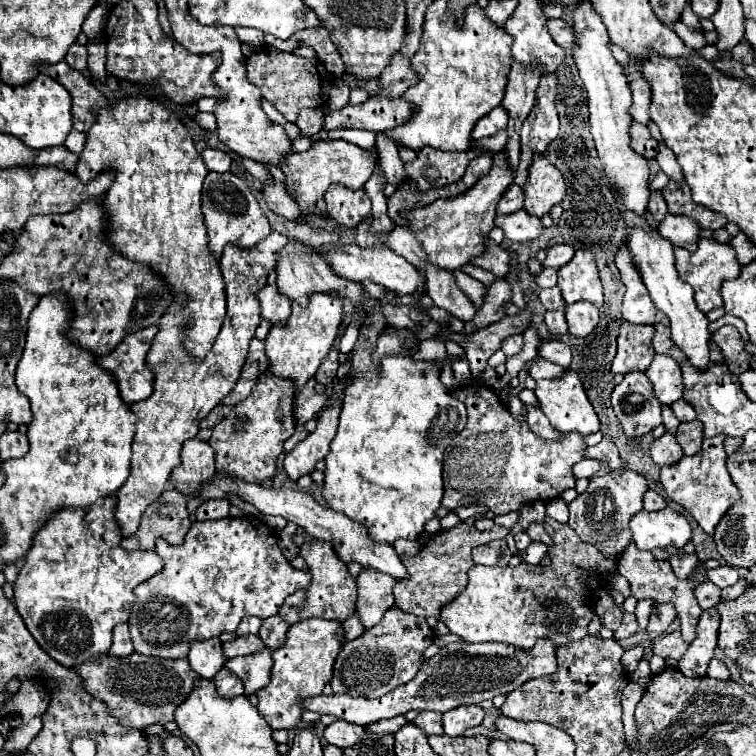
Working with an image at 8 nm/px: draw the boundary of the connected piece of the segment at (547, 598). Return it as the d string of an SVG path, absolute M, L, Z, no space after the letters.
M545 517L545 522L555 530L551 536L553 544L549 546L549 552L547 552L551 560L549 568L541 564L529 566L525 562L521 562L515 568L513 566L505 566L505 568L473 566L469 570L469 584L463 590L463 594L459 594L451 604L441 608L439 620L449 628L451 634L461 636L465 642L503 642L523 650L533 648L537 638L549 638L559 648L587 636L587 626L595 616L593 604L591 604L591 594L595 592L589 588L589 582L601 584L603 578L607 582L613 568L619 562L619 554L605 556L603 552L593 548L593 544L585 544L581 538L577 538L577 534L569 528L569 524L561 524L549 517Z

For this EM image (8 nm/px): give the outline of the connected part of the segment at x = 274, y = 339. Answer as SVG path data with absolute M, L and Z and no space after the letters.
M313 294L307 310L301 310L297 304L293 304L293 312L287 324L273 326L265 340L269 372L273 372L279 378L291 380L295 392L301 392L301 388L307 384L309 378L313 378L321 360L327 356L329 348L333 346L341 324L341 316L343 316L343 302L337 296Z

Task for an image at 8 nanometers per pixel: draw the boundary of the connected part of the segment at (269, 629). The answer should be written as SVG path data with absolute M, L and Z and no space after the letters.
M271 616L269 620L263 622L263 626L261 626L261 630L259 630L259 636L261 636L261 640L267 644L267 648L273 650L273 648L283 646L287 628L289 628L289 624L283 622L279 616Z

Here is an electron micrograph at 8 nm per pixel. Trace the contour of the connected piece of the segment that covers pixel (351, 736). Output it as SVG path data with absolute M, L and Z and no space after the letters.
M335 720L333 724L329 724L325 728L323 738L333 746L349 748L349 746L353 746L353 744L357 744L361 740L363 732L365 732L363 726L357 726L357 724L345 722L345 720Z

